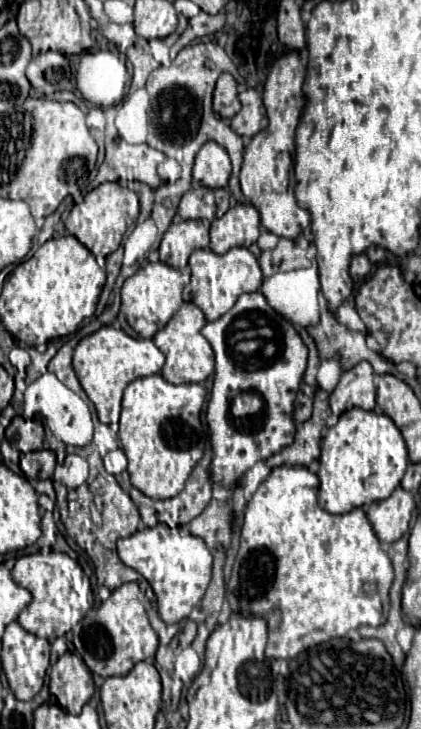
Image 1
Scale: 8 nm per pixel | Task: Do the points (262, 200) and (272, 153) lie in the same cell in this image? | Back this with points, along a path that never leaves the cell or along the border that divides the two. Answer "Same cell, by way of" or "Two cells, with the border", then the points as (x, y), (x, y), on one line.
Same cell, by way of (257, 190)

